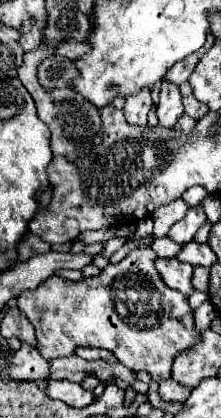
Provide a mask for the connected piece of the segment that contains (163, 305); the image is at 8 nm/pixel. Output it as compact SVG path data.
M151 247L135 249L123 261L105 267L99 277L87 277L75 283L53 275L39 289L23 291L17 299L17 305L35 327L39 353L45 359L55 359L75 355L75 347L101 347L113 351L115 357L131 371L147 371L155 381L171 379L171 365L175 355L195 345L199 341L199 333L195 331L193 311L187 299L179 291L173 291L165 285L155 269L155 261L157 253L153 253Z

